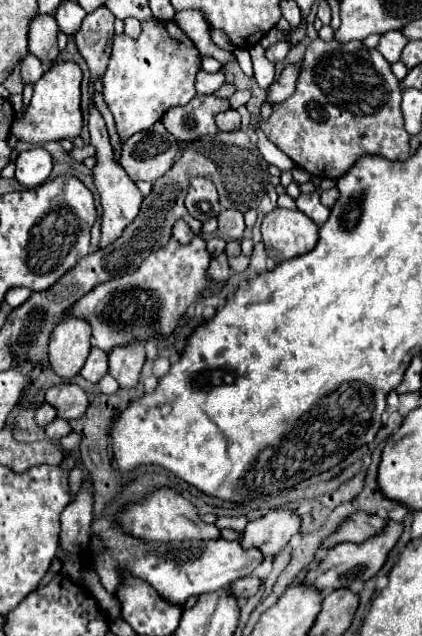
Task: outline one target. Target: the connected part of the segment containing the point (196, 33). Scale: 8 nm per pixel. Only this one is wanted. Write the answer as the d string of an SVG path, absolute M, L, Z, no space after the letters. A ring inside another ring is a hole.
M180 11L178 17L176 17L178 27L192 39L192 43L204 55L212 55L223 65L230 63L230 52L220 49L218 45L214 45L210 41L210 27L204 21L206 19L202 19L202 15L198 11Z

